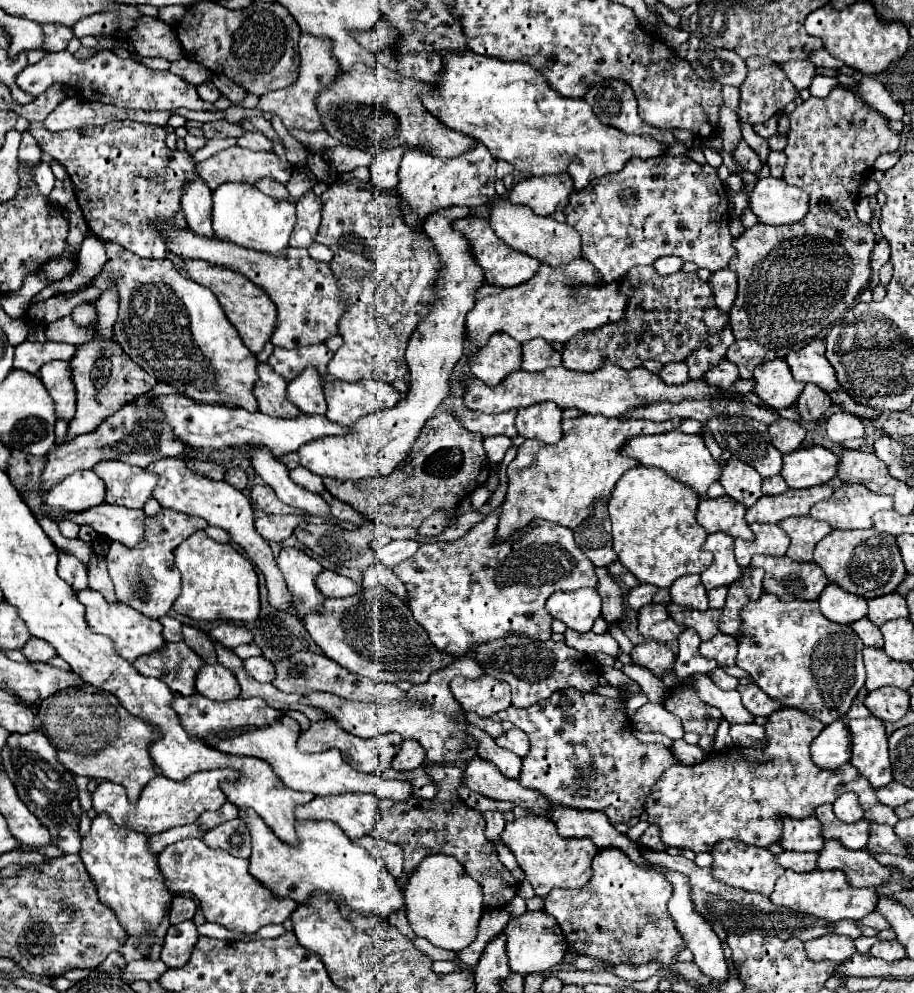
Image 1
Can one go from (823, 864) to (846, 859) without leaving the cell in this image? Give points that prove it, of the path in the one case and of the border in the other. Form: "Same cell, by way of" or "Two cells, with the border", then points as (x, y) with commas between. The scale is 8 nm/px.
Same cell, by way of (834, 852)

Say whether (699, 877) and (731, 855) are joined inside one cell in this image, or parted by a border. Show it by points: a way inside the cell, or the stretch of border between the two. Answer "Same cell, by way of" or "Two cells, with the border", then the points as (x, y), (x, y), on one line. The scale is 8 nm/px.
Two cells, with the border (711, 867), (714, 878), (717, 878), (719, 881), (739, 889), (749, 890), (751, 893), (765, 894), (768, 898)

